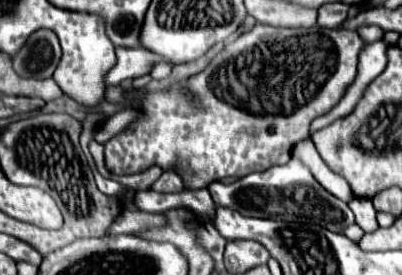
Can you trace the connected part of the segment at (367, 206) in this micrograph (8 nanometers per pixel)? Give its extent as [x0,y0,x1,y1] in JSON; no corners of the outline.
[348,197,378,231]

